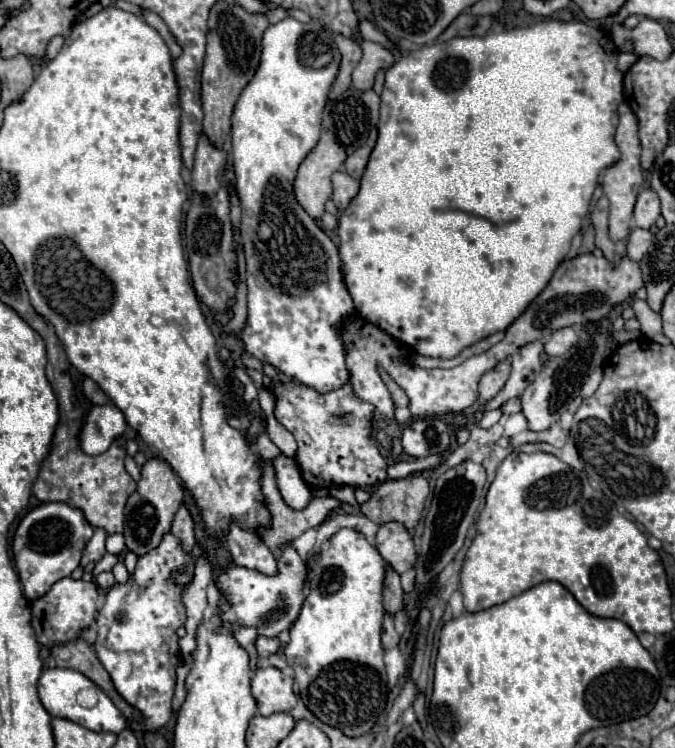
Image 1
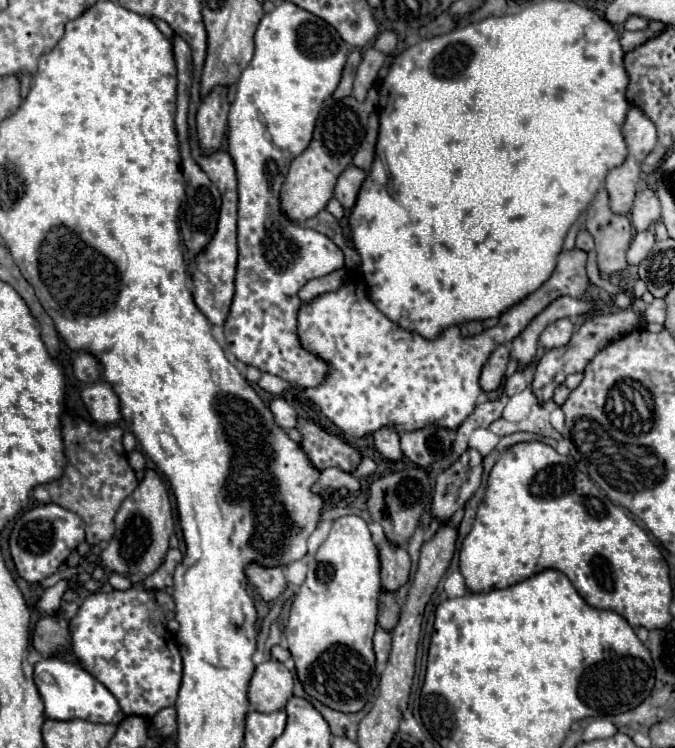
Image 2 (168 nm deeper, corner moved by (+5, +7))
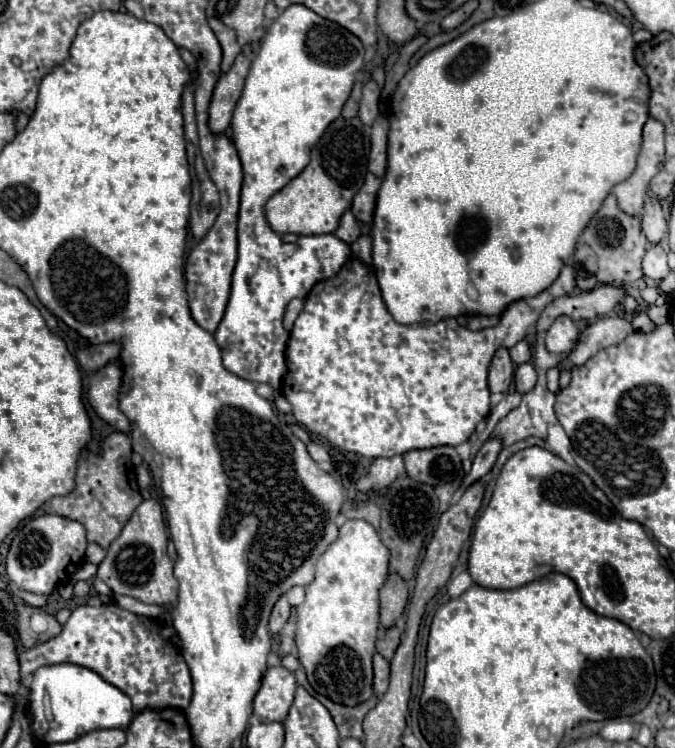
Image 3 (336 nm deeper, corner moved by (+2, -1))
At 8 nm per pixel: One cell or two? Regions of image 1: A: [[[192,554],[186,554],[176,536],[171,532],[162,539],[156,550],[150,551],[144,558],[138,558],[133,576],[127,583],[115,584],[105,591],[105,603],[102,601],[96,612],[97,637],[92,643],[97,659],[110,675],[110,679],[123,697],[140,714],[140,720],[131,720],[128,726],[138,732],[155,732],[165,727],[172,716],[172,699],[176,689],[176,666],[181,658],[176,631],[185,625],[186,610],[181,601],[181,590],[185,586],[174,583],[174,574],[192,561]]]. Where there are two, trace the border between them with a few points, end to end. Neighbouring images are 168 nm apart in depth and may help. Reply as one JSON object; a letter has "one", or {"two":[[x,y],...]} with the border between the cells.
{"A":"one"}

